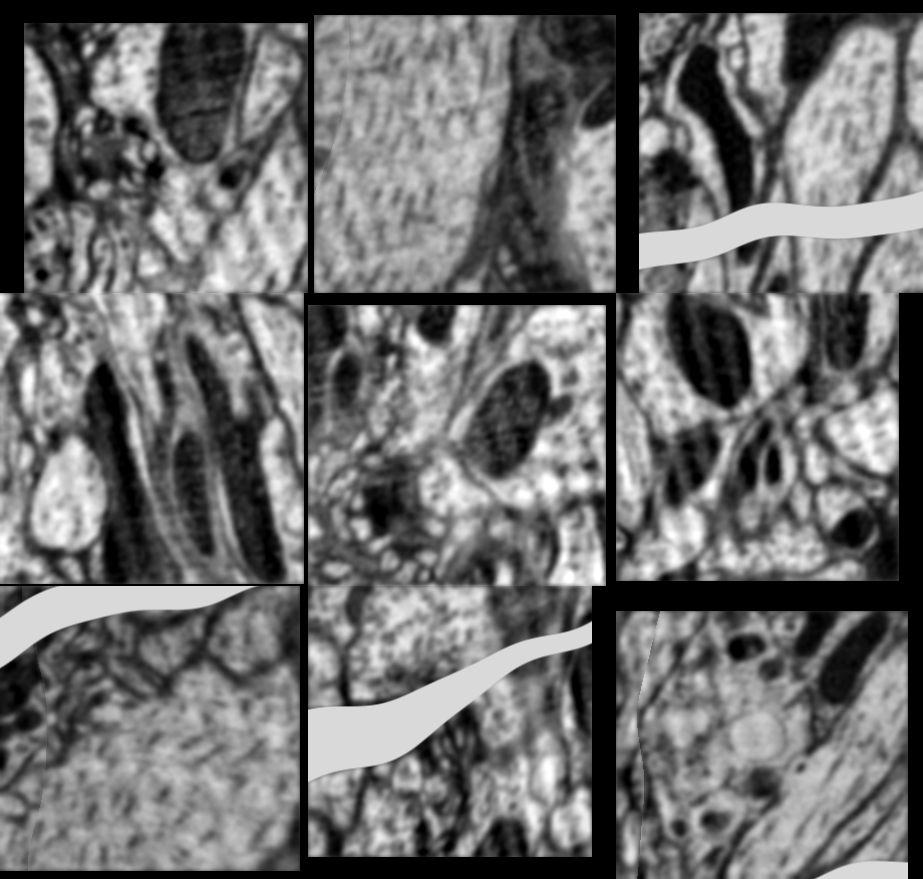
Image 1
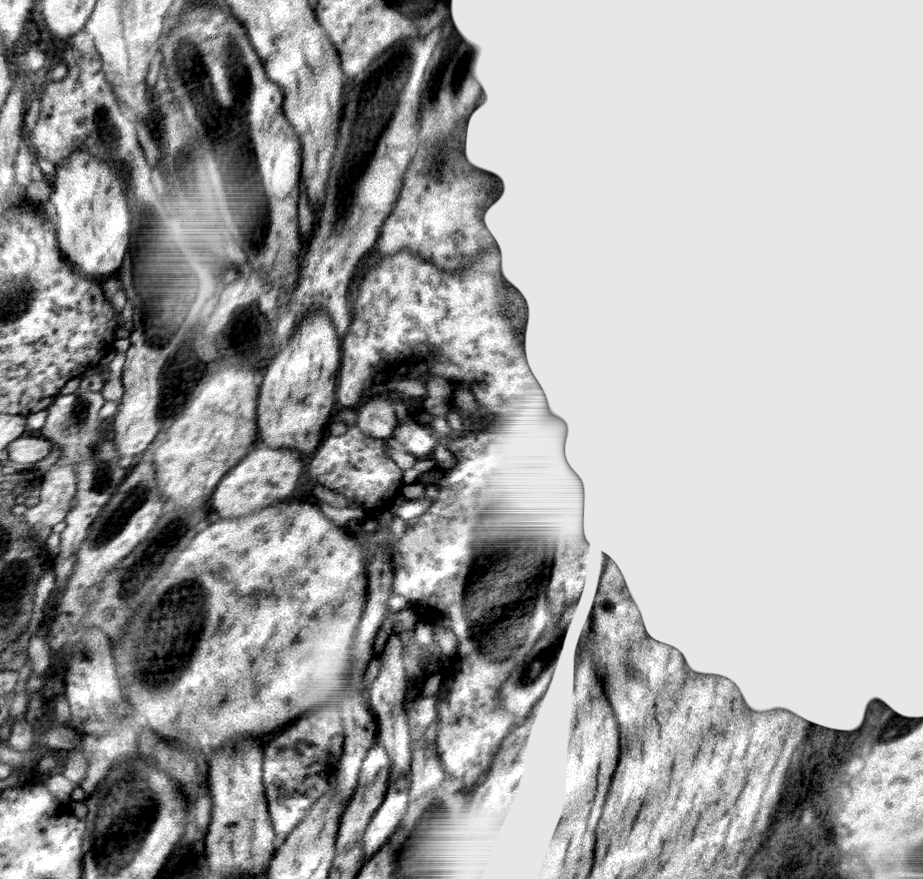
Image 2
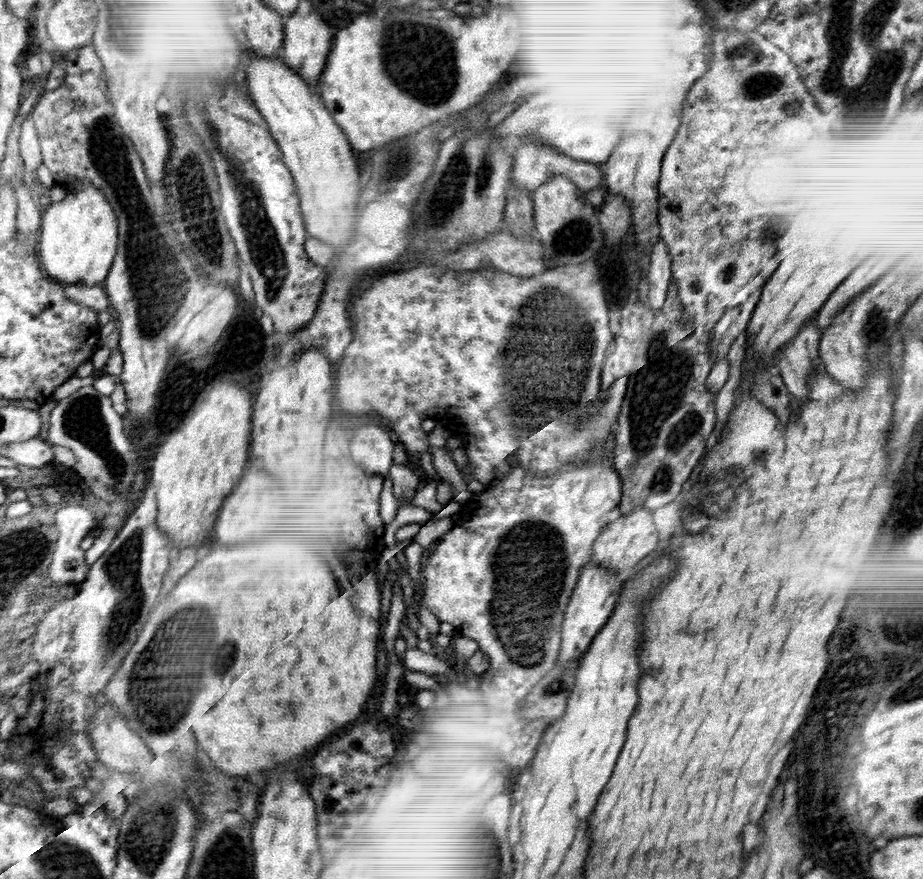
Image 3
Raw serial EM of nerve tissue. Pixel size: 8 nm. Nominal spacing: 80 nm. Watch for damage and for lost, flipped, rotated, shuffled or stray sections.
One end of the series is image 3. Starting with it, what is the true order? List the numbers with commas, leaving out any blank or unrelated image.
3, 1, 2

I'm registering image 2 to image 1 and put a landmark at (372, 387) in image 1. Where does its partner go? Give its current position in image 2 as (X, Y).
(29, 599)

